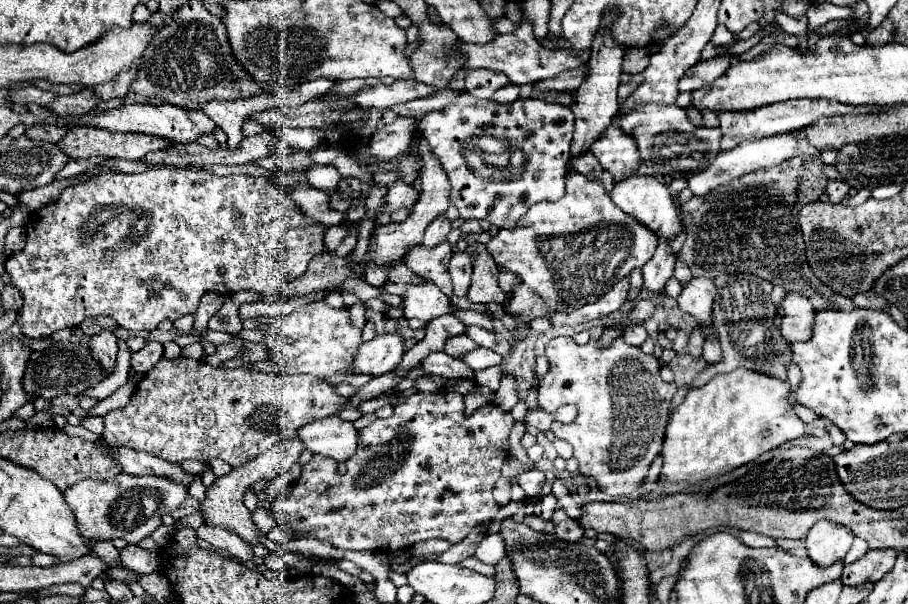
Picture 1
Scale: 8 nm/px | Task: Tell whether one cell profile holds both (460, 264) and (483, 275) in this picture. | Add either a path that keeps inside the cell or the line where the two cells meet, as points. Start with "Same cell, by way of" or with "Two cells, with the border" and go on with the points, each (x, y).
Two cells, with the border (467, 297), (472, 280), (473, 263)

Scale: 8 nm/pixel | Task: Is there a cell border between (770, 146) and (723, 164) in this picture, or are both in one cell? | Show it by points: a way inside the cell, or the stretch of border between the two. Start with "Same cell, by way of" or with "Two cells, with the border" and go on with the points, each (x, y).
Same cell, by way of (746, 158)

